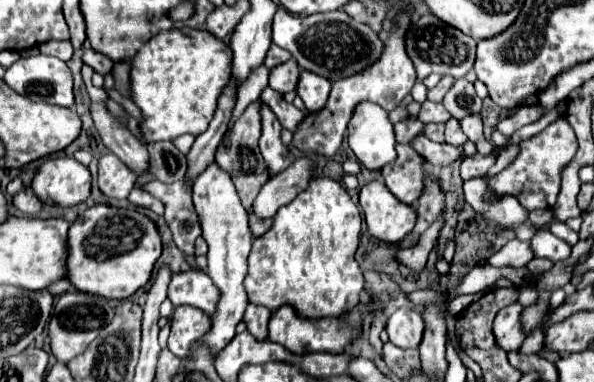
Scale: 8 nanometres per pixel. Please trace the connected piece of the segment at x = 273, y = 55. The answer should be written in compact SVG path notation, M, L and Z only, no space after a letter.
M270 45L270 49L268 49L268 53L266 53L266 59L264 59L264 65L268 67L268 69L272 69L272 67L276 67L276 65L280 65L280 63L284 63L284 61L288 61L290 59L290 53L286 51L286 49L280 49L278 45Z

